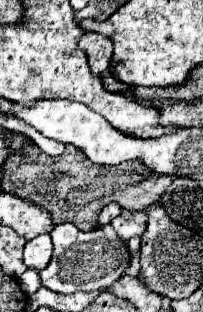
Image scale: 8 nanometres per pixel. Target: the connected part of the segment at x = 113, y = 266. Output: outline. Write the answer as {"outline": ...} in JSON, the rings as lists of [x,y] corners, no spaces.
{"outline":[[[56,224],[50,236],[54,242],[54,256],[48,262],[48,266],[42,272],[28,268],[18,280],[22,292],[28,296],[40,288],[40,278],[42,278],[42,286],[54,292],[62,292],[62,294],[72,294],[78,290],[102,292],[106,290],[106,286],[116,282],[116,278],[122,276],[130,264],[128,246],[116,236],[112,226],[98,226],[90,232],[82,232],[74,224]]]}

